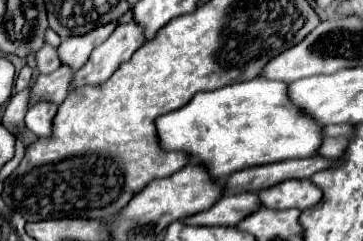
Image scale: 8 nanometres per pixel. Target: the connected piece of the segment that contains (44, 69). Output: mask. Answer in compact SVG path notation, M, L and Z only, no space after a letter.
M45 43L43 49L35 55L35 61L37 61L37 69L41 75L47 75L47 73L57 71L61 67L59 57L57 57L57 49L51 47L49 43Z

